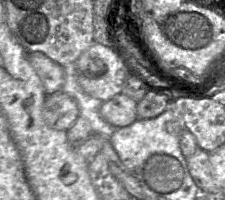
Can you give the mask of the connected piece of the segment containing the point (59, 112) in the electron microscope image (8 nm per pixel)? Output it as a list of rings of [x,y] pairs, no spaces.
[[[58,91],[46,95],[43,104],[43,119],[47,126],[57,130],[67,130],[76,121],[79,108],[70,95]]]

